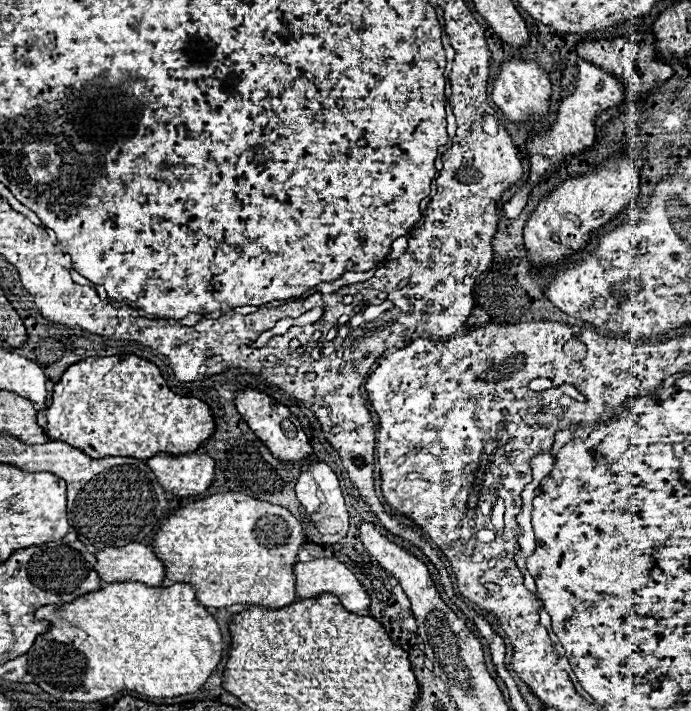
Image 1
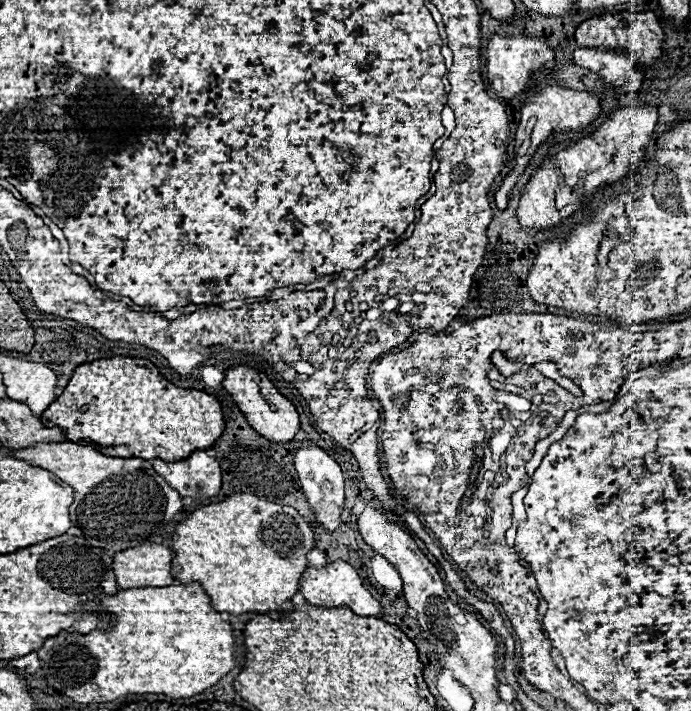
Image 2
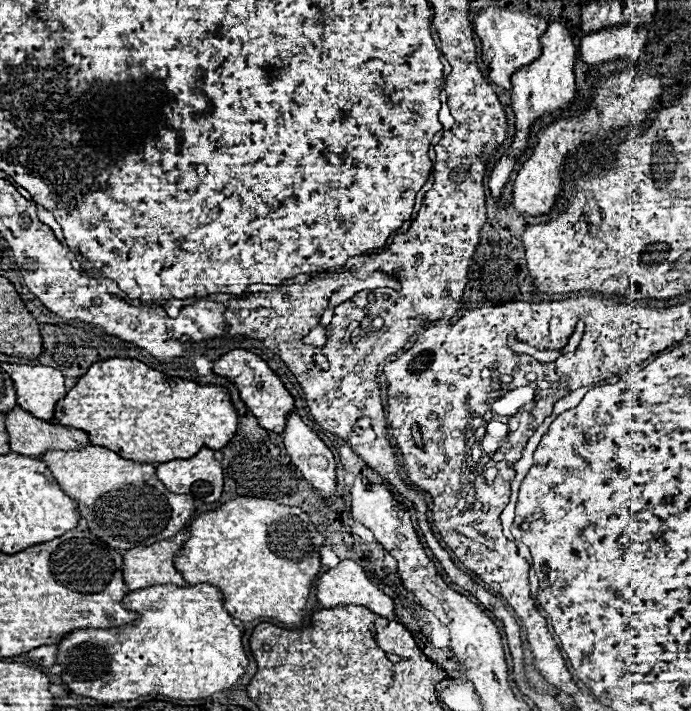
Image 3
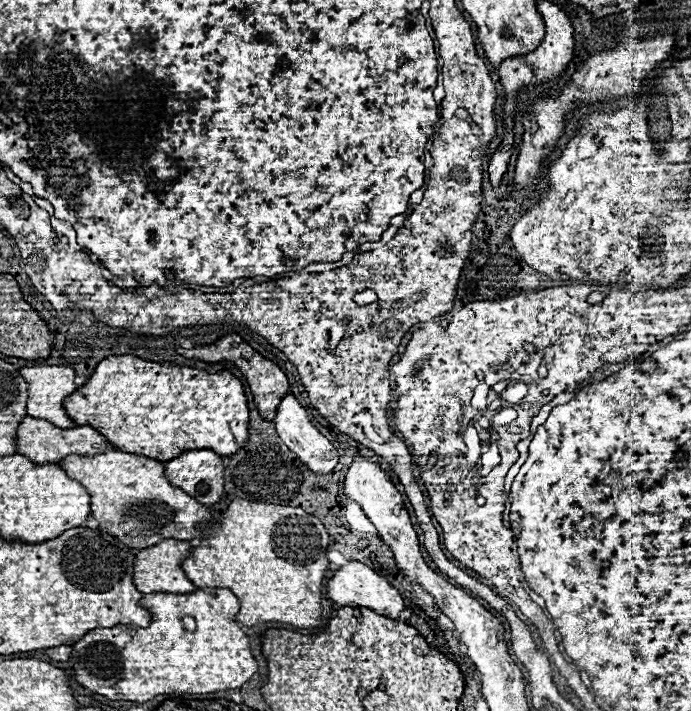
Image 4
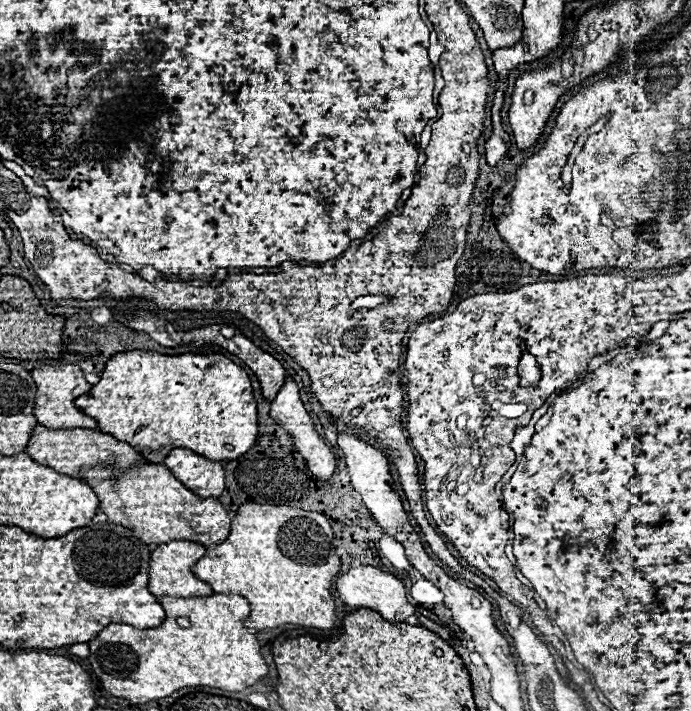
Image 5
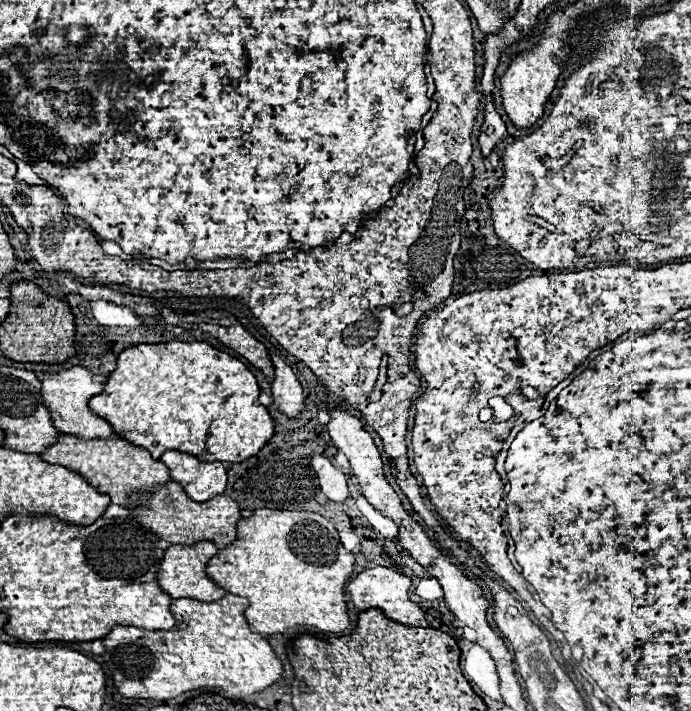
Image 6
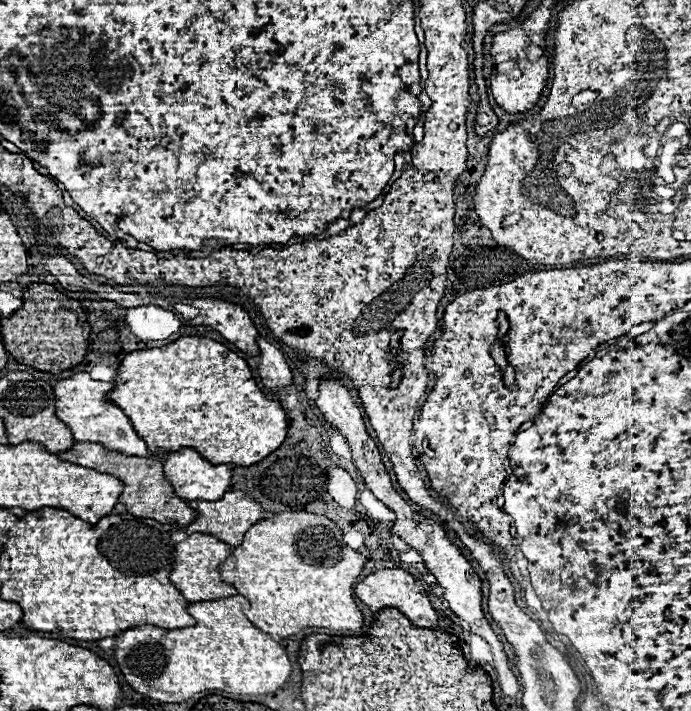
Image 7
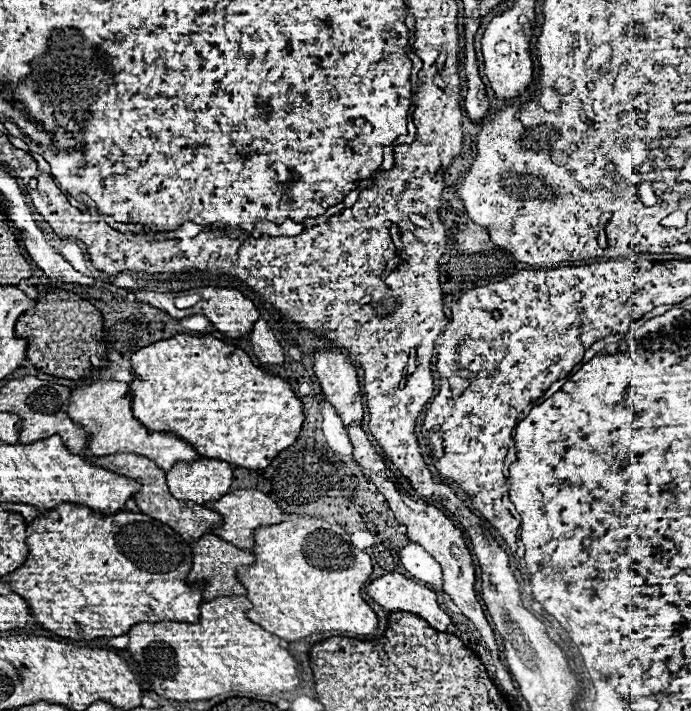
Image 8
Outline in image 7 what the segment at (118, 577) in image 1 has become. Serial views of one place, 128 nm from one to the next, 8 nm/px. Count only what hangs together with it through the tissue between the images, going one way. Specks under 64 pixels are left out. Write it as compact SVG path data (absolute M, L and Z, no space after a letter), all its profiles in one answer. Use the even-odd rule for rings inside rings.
M192 534L188 540L176 544L176 560L170 572L170 582L182 592L188 602L204 602L204 600L220 600L236 596L236 588L224 584L218 574L218 566L230 556L230 546L210 534Z

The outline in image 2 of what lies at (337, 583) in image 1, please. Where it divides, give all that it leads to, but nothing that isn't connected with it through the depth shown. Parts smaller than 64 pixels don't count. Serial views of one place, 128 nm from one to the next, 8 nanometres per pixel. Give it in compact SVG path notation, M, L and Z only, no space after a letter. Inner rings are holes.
M342 560L328 562L324 568L314 568L314 566L306 568L306 572L302 574L302 580L300 580L300 592L304 594L308 604L348 606L358 616L380 616L380 610L382 610L380 602L372 598L372 594L366 590L362 580L358 578L356 570L348 562L342 562Z

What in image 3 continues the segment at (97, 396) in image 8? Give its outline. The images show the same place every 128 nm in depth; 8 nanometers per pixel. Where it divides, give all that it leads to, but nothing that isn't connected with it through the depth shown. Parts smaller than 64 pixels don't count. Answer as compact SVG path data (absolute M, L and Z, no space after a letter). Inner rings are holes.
M2 362L2 368L10 372L16 388L16 400L20 408L26 408L36 418L50 420L54 404L66 394L64 374L50 366L26 366Z

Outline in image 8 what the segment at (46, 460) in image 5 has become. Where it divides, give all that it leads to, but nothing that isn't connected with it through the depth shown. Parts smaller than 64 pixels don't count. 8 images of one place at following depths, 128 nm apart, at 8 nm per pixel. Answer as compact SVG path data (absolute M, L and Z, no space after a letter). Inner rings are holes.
M78 452L78 456L86 458L90 464L94 466L100 466L100 468L106 468L106 470L112 470L112 472L118 472L126 478L132 478L136 482L142 484L142 488L132 496L132 500L136 502L136 506L140 508L142 514L162 522L162 524L168 524L170 528L174 528L182 538L198 538L206 532L210 532L216 524L220 524L220 516L216 516L216 512L200 506L200 504L194 504L194 502L188 502L188 500L178 500L170 494L168 486L166 486L166 472L162 472L162 468L158 468L156 464L152 464L152 460L144 458L144 456L138 456L138 454L108 454L108 456L92 456L90 452Z

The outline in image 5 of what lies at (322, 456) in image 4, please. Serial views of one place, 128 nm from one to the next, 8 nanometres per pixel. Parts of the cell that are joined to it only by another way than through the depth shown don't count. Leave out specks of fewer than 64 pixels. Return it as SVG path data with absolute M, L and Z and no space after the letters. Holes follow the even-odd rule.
M286 378L286 384L282 386L282 390L276 394L276 398L272 400L272 406L270 406L270 416L276 420L278 426L282 426L290 436L292 436L292 442L294 442L294 448L304 456L304 460L308 462L308 468L310 472L316 476L316 478L322 478L322 480L328 480L336 468L336 456L332 454L330 446L324 442L324 438L316 432L302 400L300 400L300 394L298 394L298 386Z

